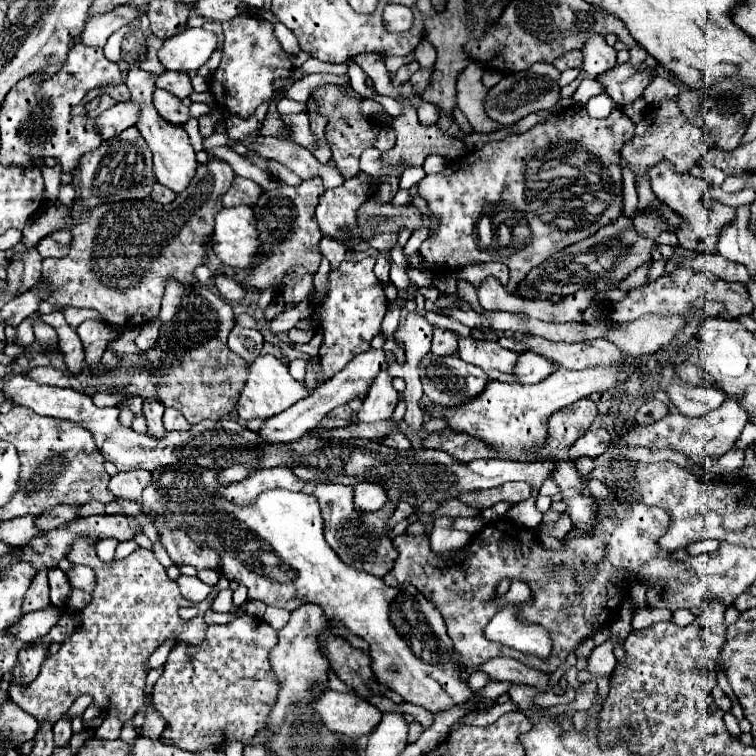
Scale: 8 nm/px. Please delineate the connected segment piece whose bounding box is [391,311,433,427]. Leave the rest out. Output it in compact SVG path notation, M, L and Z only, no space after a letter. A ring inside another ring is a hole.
M409 311L403 317L401 327L397 327L395 331L395 337L405 347L405 363L391 375L403 377L407 383L407 389L403 391L401 397L407 401L405 421L409 427L423 425L423 411L419 407L419 399L423 395L421 379L419 379L419 363L429 353L431 335L433 335L433 325L417 311Z

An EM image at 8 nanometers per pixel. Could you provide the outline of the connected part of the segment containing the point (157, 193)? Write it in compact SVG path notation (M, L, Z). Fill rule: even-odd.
M153 183L153 191L151 191L151 195L149 195L153 201L157 201L157 203L171 203L171 199L175 197L175 193L169 189L169 187L163 187L161 183Z

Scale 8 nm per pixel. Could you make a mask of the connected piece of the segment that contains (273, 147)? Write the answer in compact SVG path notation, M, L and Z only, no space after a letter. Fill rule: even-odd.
M245 137L241 143L247 145L249 149L253 149L253 151L257 151L259 155L267 157L267 159L279 161L281 165L291 169L301 179L321 175L325 187L343 185L335 167L321 165L305 147L297 145L295 141L277 139L277 137Z

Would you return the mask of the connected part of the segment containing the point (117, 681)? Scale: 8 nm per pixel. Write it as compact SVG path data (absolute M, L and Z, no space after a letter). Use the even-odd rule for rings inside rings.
M79 535L67 553L71 563L91 563L91 569L95 569L97 575L97 583L91 593L93 599L81 609L81 625L65 643L61 643L57 653L43 661L39 677L33 683L27 687L9 685L9 697L23 711L37 717L39 723L55 723L79 695L91 695L93 705L99 709L117 709L121 723L133 719L137 713L143 713L145 723L141 727L141 737L161 739L167 723L155 709L153 699L145 693L149 673L147 659L169 637L177 643L199 645L207 631L203 613L211 607L217 589L203 603L187 603L187 599L179 593L177 583L167 577L163 565L155 559L153 551L137 549L125 559L103 563L97 557L95 547L97 541ZM179 607L195 607L199 615L193 619L181 619L177 613Z

